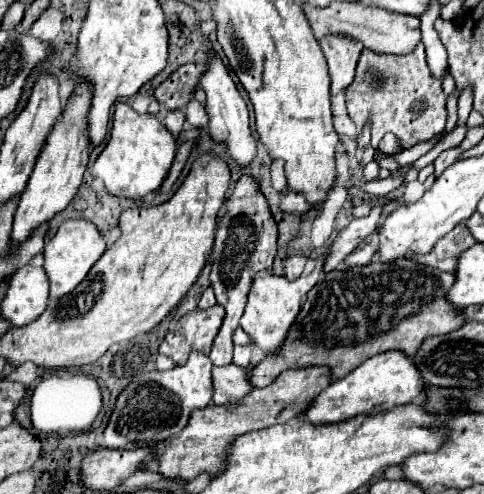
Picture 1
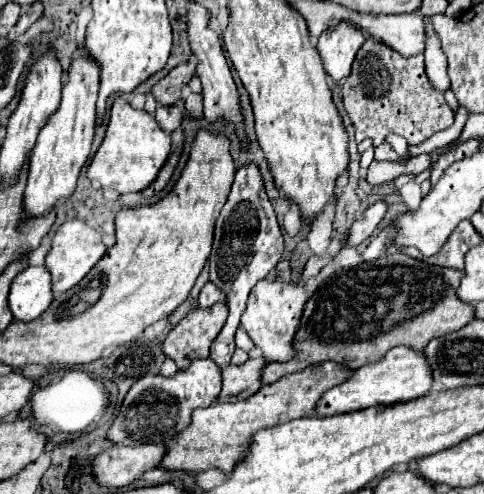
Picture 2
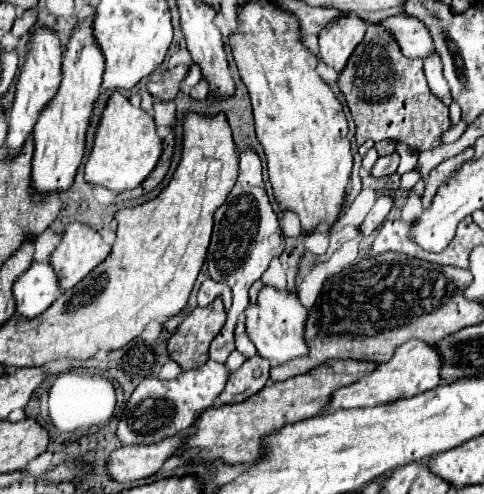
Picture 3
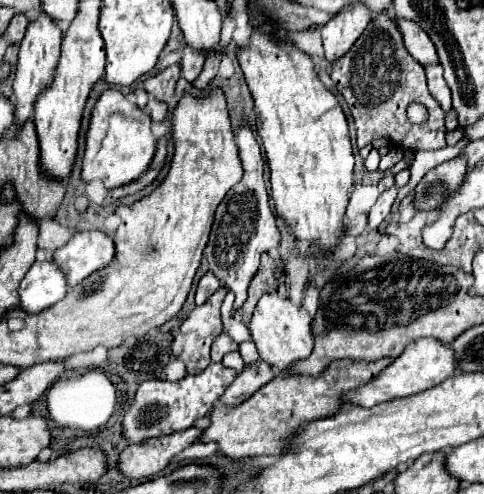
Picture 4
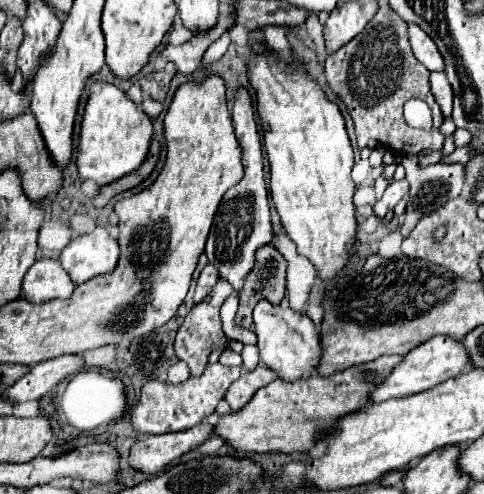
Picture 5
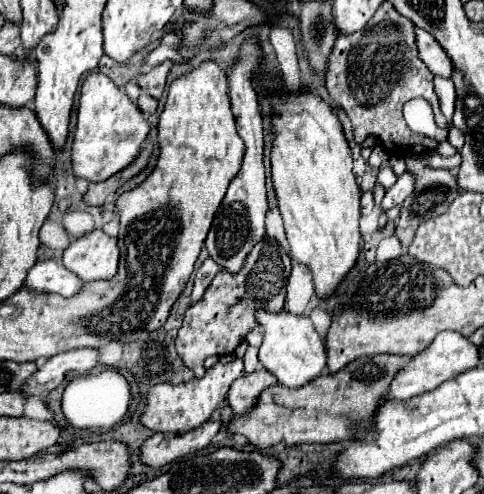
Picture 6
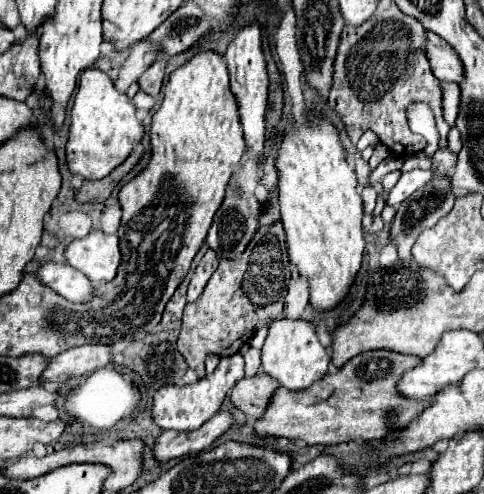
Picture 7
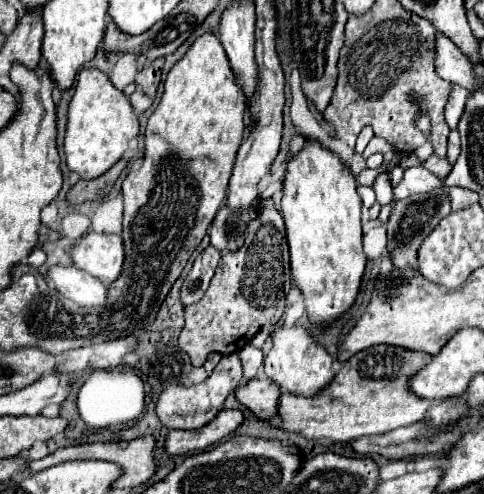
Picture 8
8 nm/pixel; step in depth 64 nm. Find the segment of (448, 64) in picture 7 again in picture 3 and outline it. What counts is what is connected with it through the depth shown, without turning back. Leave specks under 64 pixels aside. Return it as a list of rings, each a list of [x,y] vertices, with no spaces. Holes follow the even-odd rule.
[[[396,14],[396,16],[386,18],[382,24],[386,28],[390,28],[390,32],[398,40],[404,56],[424,60],[424,58],[428,58],[428,56],[434,54],[432,38],[430,38],[426,26],[420,20],[416,20],[412,16]]]

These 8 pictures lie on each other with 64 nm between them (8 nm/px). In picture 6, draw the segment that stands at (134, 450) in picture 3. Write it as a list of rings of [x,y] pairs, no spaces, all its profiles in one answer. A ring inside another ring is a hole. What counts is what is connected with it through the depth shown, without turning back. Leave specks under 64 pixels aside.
[[[208,420],[192,432],[172,432],[172,434],[156,432],[140,448],[142,462],[158,470],[186,454],[204,450],[212,442],[212,438],[220,432],[220,428],[222,428],[220,420]]]

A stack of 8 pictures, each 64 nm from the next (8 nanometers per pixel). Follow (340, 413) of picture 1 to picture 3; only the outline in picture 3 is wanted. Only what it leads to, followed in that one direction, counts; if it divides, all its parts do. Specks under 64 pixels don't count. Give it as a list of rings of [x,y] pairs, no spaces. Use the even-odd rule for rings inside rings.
[[[408,340],[402,344],[390,362],[378,364],[376,370],[362,380],[344,386],[332,394],[332,402],[328,410],[338,408],[368,408],[378,406],[386,402],[394,402],[400,398],[410,398],[420,392],[426,392],[428,388],[436,388],[440,384],[440,352],[436,352],[436,346],[426,344],[424,340]]]

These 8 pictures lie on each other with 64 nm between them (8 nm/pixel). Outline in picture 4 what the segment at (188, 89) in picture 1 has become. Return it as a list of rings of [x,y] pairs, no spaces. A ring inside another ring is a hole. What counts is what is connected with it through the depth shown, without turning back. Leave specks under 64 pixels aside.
[[[172,64],[172,66],[168,66],[166,70],[158,72],[156,76],[150,76],[150,78],[144,82],[144,90],[146,90],[152,98],[156,98],[156,100],[170,102],[178,78],[180,78],[180,64]]]

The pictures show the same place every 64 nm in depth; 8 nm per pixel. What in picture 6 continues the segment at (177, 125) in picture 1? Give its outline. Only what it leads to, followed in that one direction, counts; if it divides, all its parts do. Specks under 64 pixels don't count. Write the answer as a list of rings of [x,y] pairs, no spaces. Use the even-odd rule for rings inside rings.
[[[140,94],[140,98],[138,98],[136,104],[138,104],[138,108],[140,108],[144,114],[154,114],[156,108],[158,108],[158,100],[152,98],[152,96],[148,96],[148,94]]]

